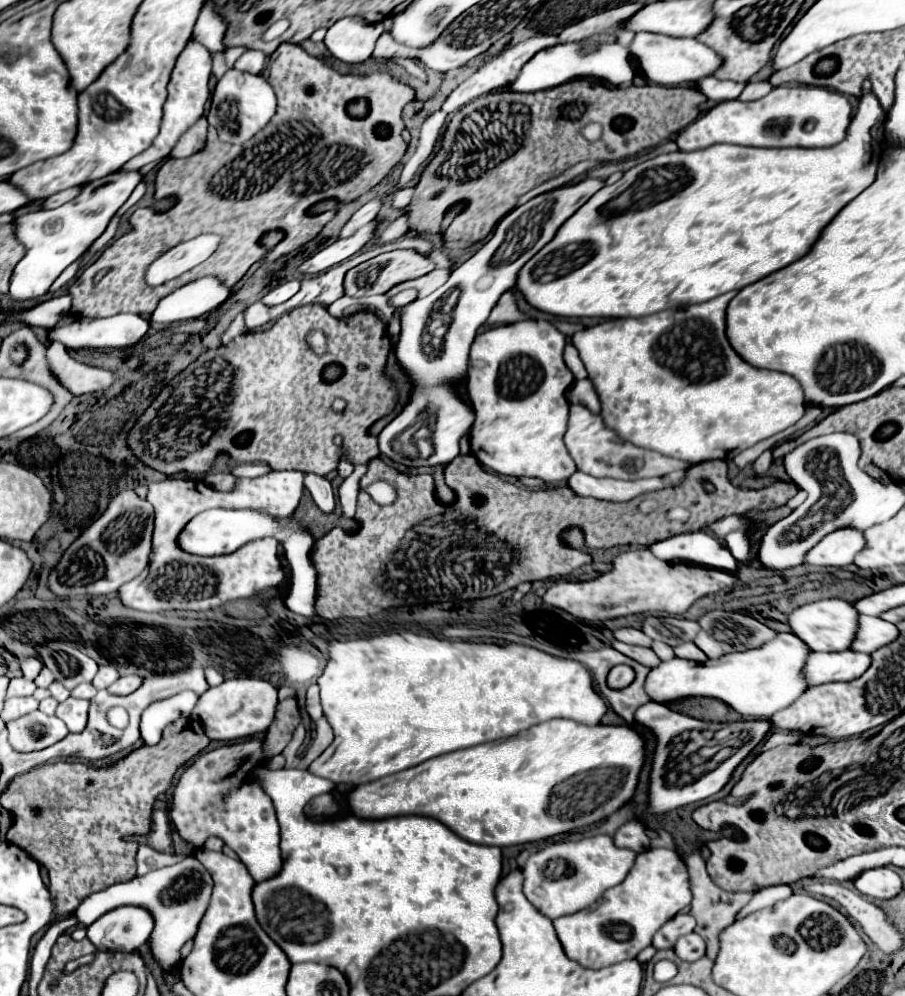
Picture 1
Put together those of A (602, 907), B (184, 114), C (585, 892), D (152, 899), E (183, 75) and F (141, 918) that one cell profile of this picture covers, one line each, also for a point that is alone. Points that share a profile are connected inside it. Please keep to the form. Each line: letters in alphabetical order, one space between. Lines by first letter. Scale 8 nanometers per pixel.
A
B E
C
D
F

